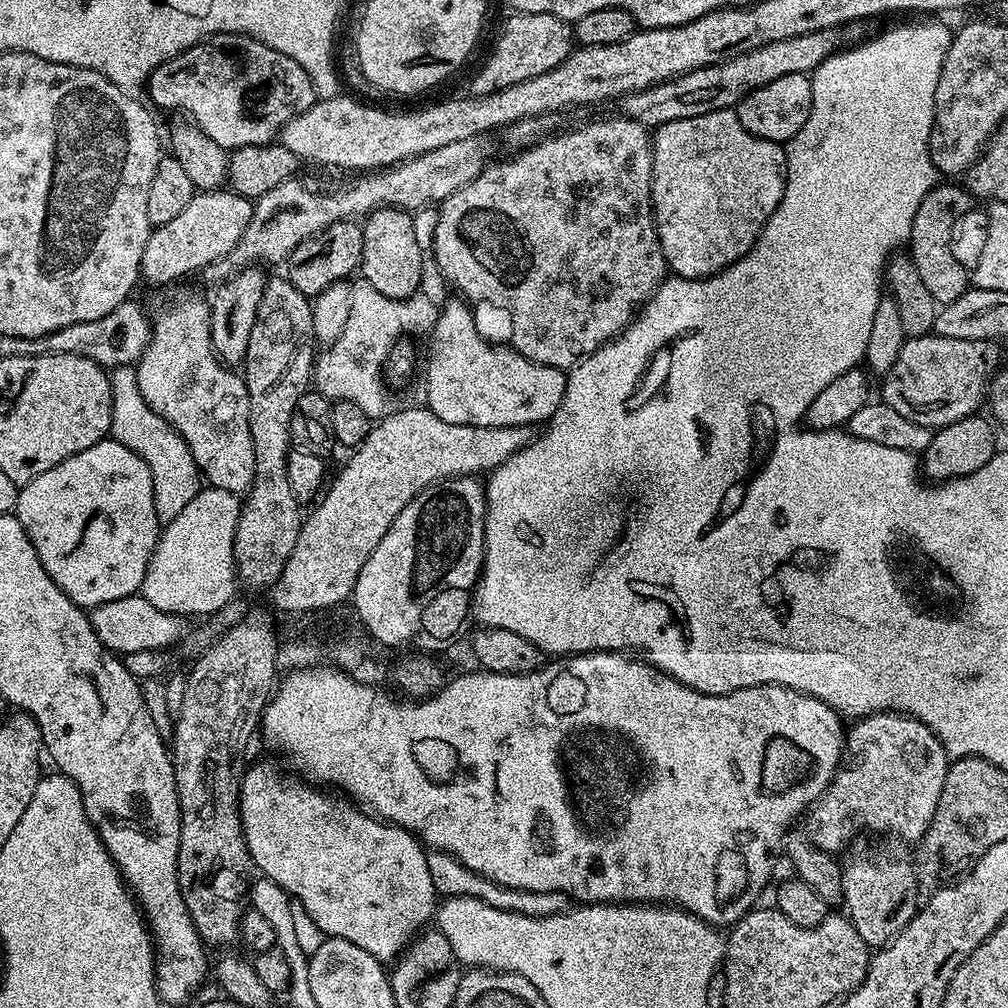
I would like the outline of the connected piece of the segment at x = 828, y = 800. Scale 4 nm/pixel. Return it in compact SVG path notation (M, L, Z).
M871 712L868 716L859 717L853 724L856 725L853 728L851 725L844 737L842 763L836 775L816 803L807 809L806 831L810 842L833 854L840 854L844 840L854 839L859 832L900 832L902 839L919 842L926 834L942 798L942 786L950 763L948 751L921 720L905 716L902 712Z

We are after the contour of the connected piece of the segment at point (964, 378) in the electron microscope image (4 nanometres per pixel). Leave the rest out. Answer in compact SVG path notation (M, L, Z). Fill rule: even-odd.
M929 334L927 336L914 336L905 339L902 350L898 354L898 358L894 358L894 366L890 366L890 370L882 377L882 384L884 384L884 396L882 396L883 403L889 404L894 410L898 410L904 416L910 418L910 422L921 424L933 430L937 428L945 428L950 426L950 422L958 422L962 418L973 415L977 411L976 408L984 400L984 387L988 384L988 379L992 376L992 371L996 368L996 347L995 343L987 340L963 340L962 338L946 338L945 336L937 336Z

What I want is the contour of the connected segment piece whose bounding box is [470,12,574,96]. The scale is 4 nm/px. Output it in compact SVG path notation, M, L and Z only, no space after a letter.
M522 12L512 14L504 24L504 33L496 40L488 61L480 68L480 73L472 80L471 95L485 96L498 90L506 90L506 86L514 86L518 82L526 82L538 74L546 74L546 70L554 70L574 50L574 32L565 21L554 18L550 14L530 14Z

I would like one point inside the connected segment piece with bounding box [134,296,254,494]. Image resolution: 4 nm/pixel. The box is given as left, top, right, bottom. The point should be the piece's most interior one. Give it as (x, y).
(182, 379)

